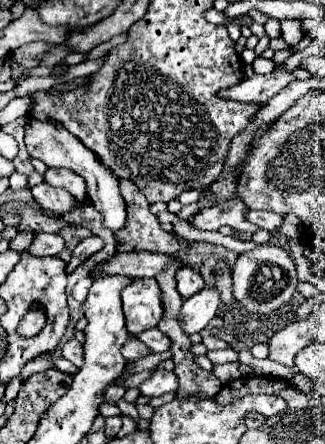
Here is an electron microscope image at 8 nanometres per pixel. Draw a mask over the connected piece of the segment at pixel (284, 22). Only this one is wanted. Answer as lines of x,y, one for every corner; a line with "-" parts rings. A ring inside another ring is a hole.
281,19
281,37
289,47
295,47
303,39
303,27
299,19

